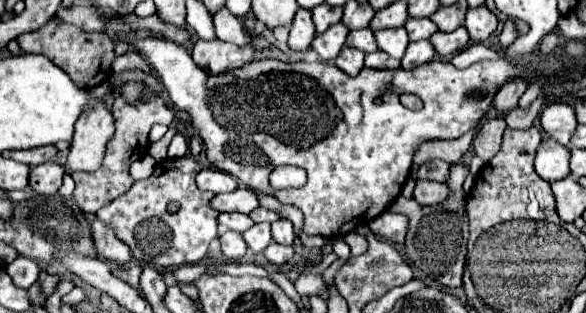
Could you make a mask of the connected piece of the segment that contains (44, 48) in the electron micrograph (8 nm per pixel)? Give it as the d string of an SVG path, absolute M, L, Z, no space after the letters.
M52 19L42 29L32 31L32 33L24 33L16 41L24 53L46 55L54 65L64 69L70 75L70 79L82 89L92 89L92 87L102 85L104 81L108 81L112 77L110 65L112 65L116 53L112 55L112 49L114 49L112 39L106 37L104 33L86 33L74 25Z

